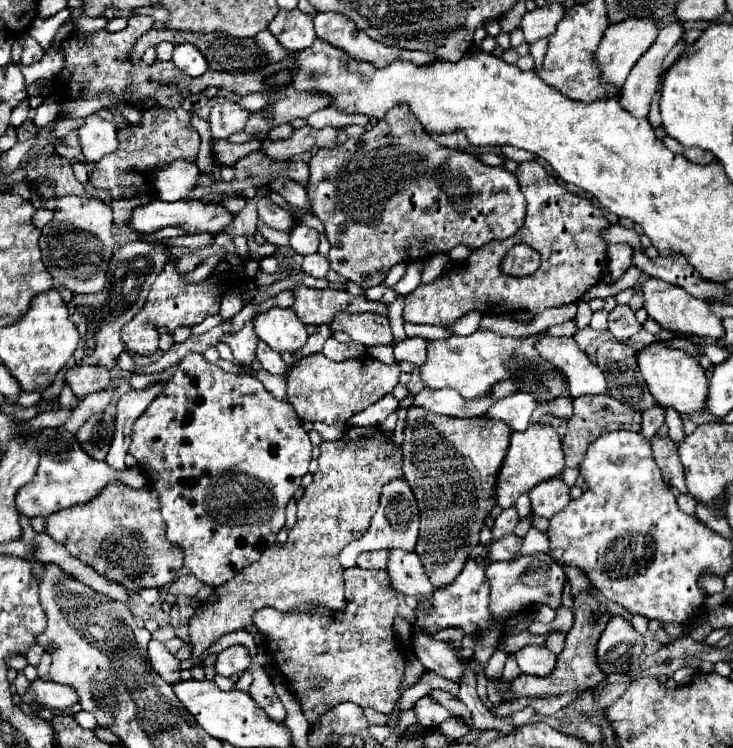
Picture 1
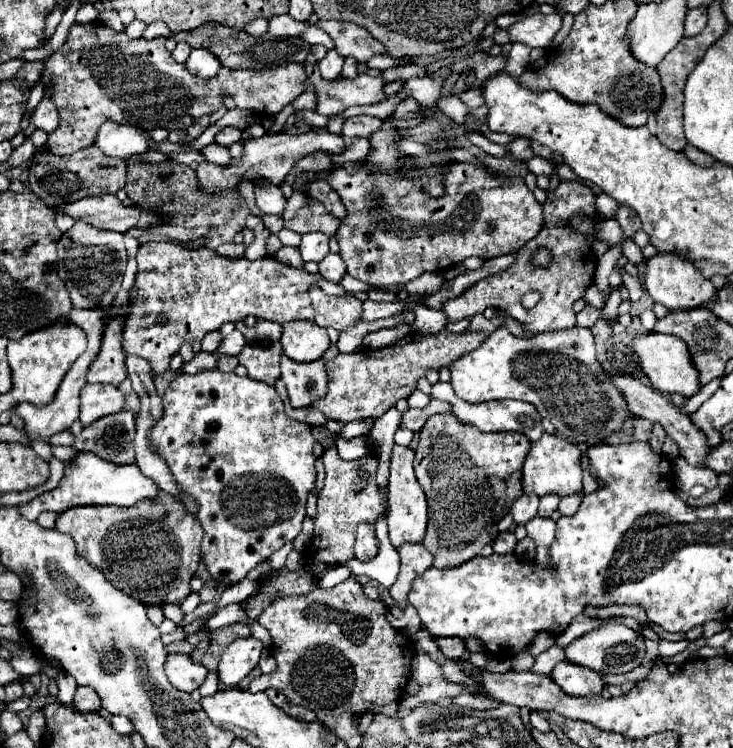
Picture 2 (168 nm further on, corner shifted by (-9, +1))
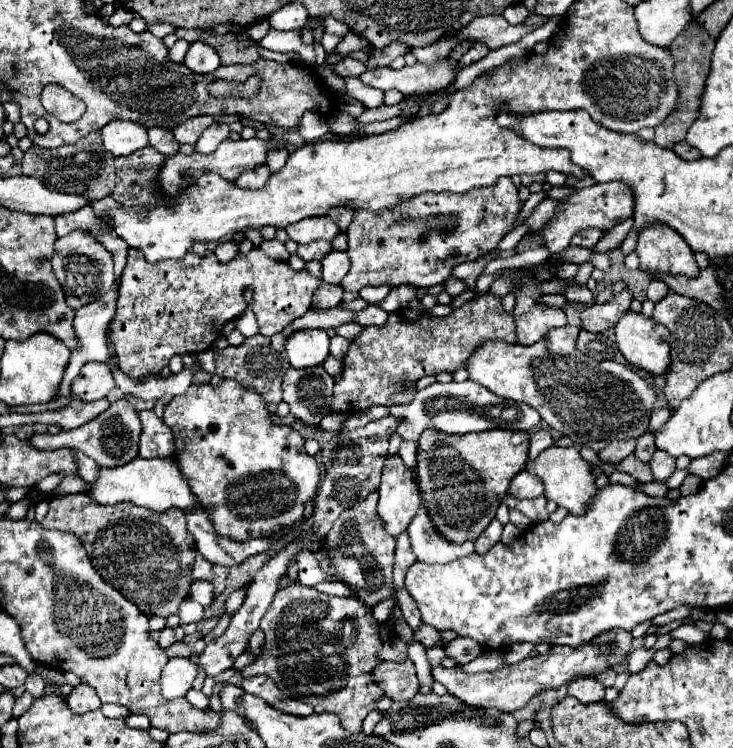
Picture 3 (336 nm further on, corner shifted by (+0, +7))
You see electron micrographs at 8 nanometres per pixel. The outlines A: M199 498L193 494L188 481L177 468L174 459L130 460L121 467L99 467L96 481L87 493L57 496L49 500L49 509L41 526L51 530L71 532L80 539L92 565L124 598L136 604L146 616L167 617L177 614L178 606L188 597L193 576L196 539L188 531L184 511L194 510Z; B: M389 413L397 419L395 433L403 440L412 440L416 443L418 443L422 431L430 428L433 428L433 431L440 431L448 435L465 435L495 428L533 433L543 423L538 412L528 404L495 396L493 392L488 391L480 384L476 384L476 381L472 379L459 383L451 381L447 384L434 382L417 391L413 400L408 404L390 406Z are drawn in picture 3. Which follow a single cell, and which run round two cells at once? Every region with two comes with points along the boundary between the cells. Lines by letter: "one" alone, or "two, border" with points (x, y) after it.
A: two, border (86, 495), (100, 504), (130, 502), (154, 511), (162, 511), (172, 506), (183, 511)
B: one

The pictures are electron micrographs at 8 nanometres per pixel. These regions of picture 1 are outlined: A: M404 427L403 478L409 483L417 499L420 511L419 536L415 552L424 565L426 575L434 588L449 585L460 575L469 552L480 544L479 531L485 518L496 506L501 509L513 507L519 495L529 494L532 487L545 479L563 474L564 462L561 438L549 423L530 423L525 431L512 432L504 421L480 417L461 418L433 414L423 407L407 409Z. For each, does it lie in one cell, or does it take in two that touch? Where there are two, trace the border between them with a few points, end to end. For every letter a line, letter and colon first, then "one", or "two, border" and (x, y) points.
A: two, border (513, 432), (509, 436), (506, 453), (496, 472), (492, 487), (492, 500), (497, 505)

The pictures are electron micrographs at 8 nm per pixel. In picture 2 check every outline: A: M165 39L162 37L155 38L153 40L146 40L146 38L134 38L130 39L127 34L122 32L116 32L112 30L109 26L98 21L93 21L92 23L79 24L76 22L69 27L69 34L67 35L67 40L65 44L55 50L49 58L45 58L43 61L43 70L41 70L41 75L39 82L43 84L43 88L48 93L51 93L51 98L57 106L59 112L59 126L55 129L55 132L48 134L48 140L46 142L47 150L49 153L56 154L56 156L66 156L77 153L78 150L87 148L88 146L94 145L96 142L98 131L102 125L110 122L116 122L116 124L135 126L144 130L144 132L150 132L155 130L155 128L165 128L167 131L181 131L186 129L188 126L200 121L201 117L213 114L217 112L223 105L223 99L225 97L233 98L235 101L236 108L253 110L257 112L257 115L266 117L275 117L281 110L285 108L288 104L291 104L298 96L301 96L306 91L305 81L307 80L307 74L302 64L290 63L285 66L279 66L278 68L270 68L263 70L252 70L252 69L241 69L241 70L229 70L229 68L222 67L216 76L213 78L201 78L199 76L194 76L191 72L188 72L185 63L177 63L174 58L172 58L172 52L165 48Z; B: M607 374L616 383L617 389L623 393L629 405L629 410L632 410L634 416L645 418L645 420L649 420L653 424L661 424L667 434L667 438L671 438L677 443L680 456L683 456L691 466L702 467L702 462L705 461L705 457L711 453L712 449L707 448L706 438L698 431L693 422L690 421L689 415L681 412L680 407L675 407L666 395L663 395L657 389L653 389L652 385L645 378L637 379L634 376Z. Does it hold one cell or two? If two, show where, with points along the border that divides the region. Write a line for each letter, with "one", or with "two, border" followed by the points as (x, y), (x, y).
A: one
B: one

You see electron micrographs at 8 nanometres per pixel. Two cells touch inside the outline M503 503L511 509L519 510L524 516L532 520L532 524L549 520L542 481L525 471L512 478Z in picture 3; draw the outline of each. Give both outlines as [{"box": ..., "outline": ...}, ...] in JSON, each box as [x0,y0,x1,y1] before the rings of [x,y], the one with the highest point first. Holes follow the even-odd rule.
[{"box":[507,471,543,500],"outline":[[[525,471],[516,474],[510,481],[507,496],[512,499],[526,500],[543,495],[543,484],[540,479]]]},{"box":[503,495,549,524],"outline":[[[505,495],[503,503],[511,509],[519,510],[524,516],[532,520],[532,524],[549,520],[549,512],[546,510],[547,501],[543,495],[526,500],[512,499]]]}]

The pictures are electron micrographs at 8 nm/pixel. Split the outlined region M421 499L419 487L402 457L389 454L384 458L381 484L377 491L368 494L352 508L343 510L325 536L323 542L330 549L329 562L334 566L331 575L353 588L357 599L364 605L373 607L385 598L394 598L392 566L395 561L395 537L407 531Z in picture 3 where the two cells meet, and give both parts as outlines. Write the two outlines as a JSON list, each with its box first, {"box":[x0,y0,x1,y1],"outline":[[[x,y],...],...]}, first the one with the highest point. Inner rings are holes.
[{"box":[377,454,422,537],"outline":[[[398,454],[385,456],[377,491],[377,514],[385,532],[392,537],[405,533],[416,516],[422,497],[411,471]]]},{"box":[323,491,396,607],"outline":[[[374,491],[352,508],[343,510],[323,541],[330,549],[329,562],[334,566],[331,575],[353,588],[357,599],[368,607],[373,607],[385,598],[394,598],[395,595],[392,566],[396,540],[385,532],[378,517],[378,500],[379,492]]]}]

